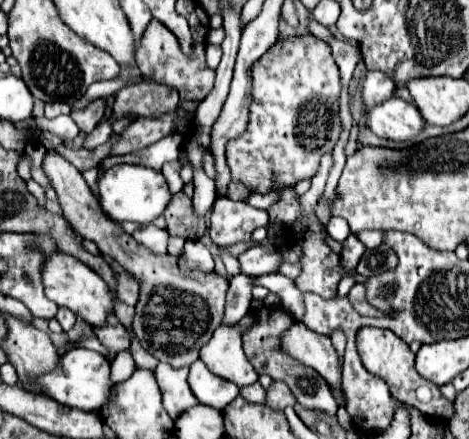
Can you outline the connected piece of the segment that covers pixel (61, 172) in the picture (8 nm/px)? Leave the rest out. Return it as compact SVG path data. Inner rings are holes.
M47 150L43 158L43 170L57 192L63 216L71 224L71 228L83 238L93 240L99 246L101 254L111 256L127 272L139 278L141 298L135 306L133 330L141 346L149 354L153 354L159 362L167 362L173 368L193 364L199 358L199 350L209 342L215 328L219 328L223 322L225 292L229 288L229 282L217 276L215 272L211 274L195 272L185 278L177 268L177 256L169 254L161 256L147 252L121 226L109 222L109 218L101 214L101 208L97 208L97 198L83 180L81 172L55 150Z

